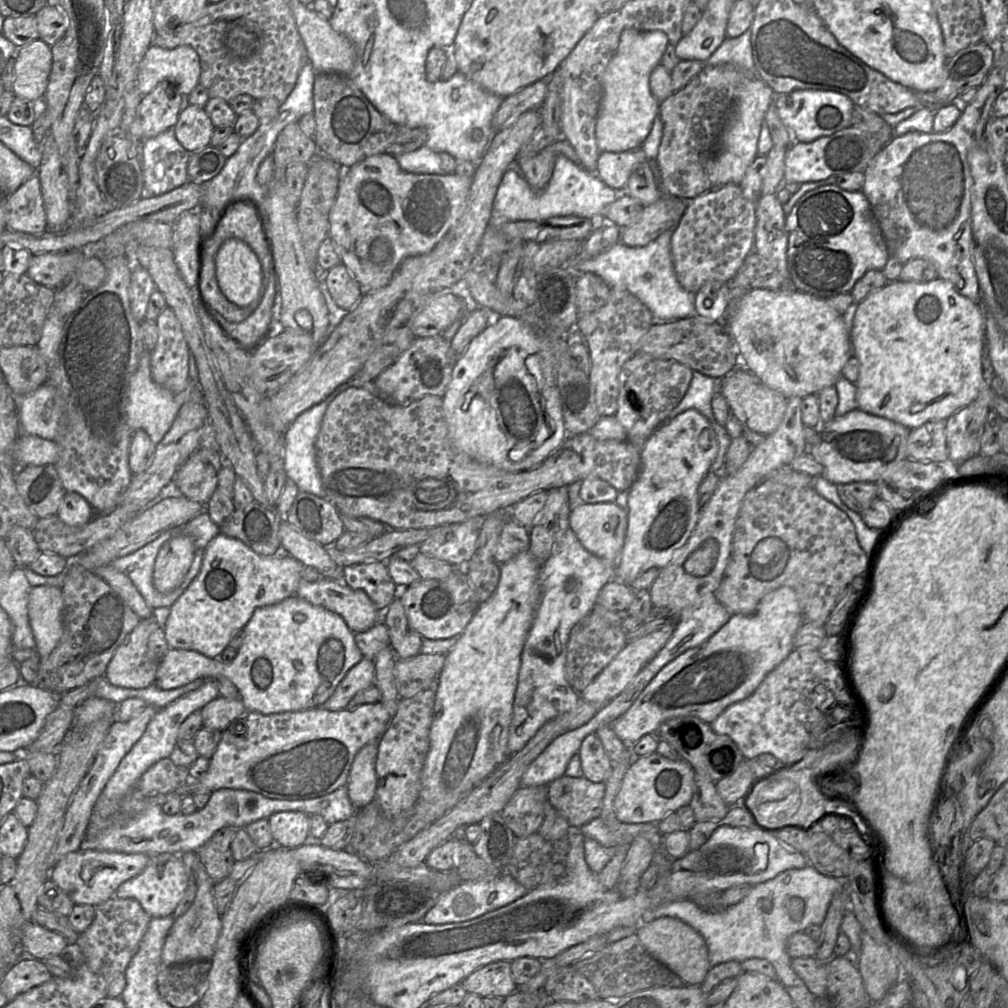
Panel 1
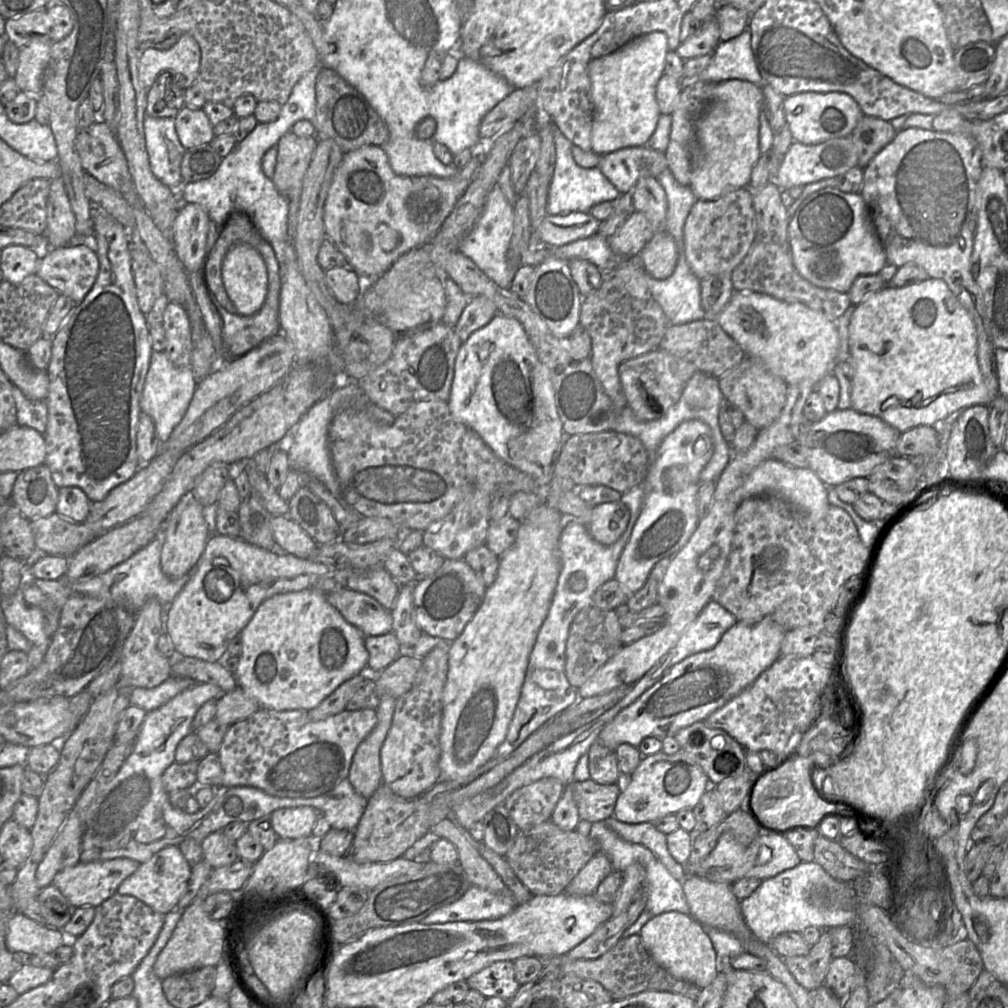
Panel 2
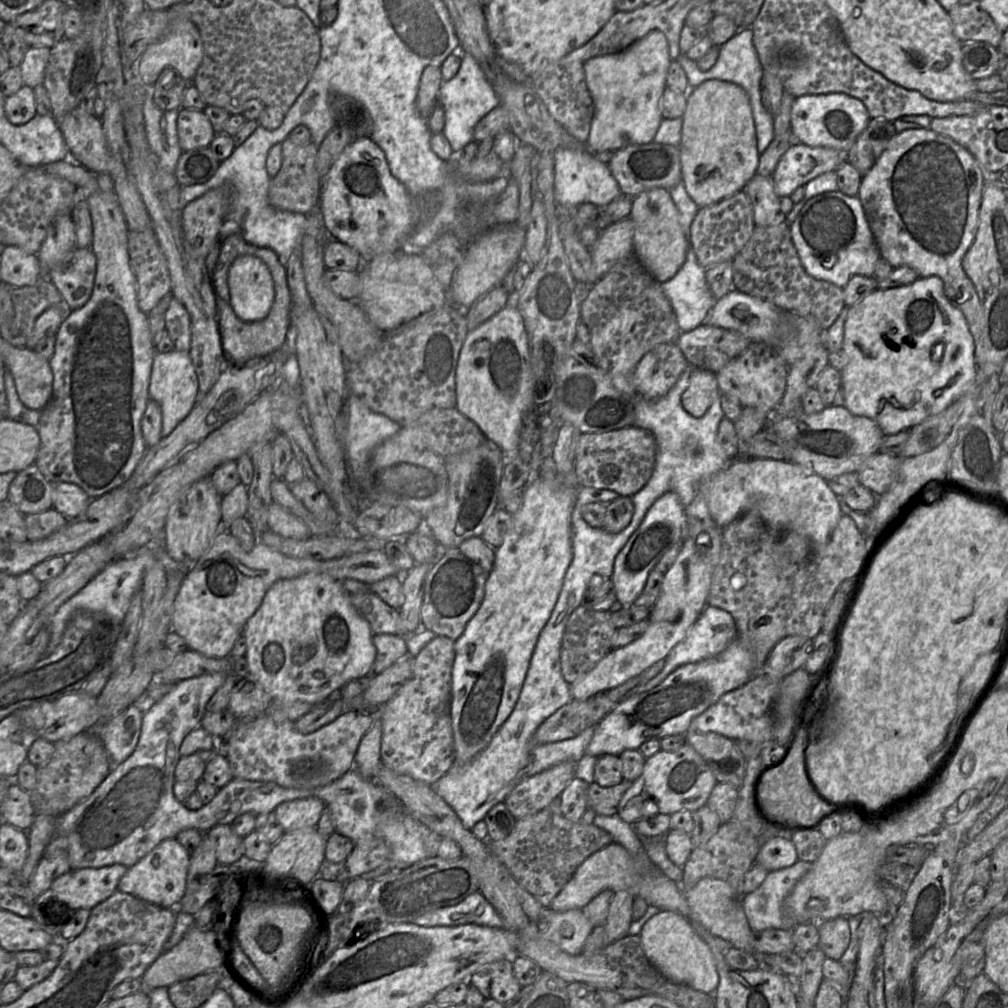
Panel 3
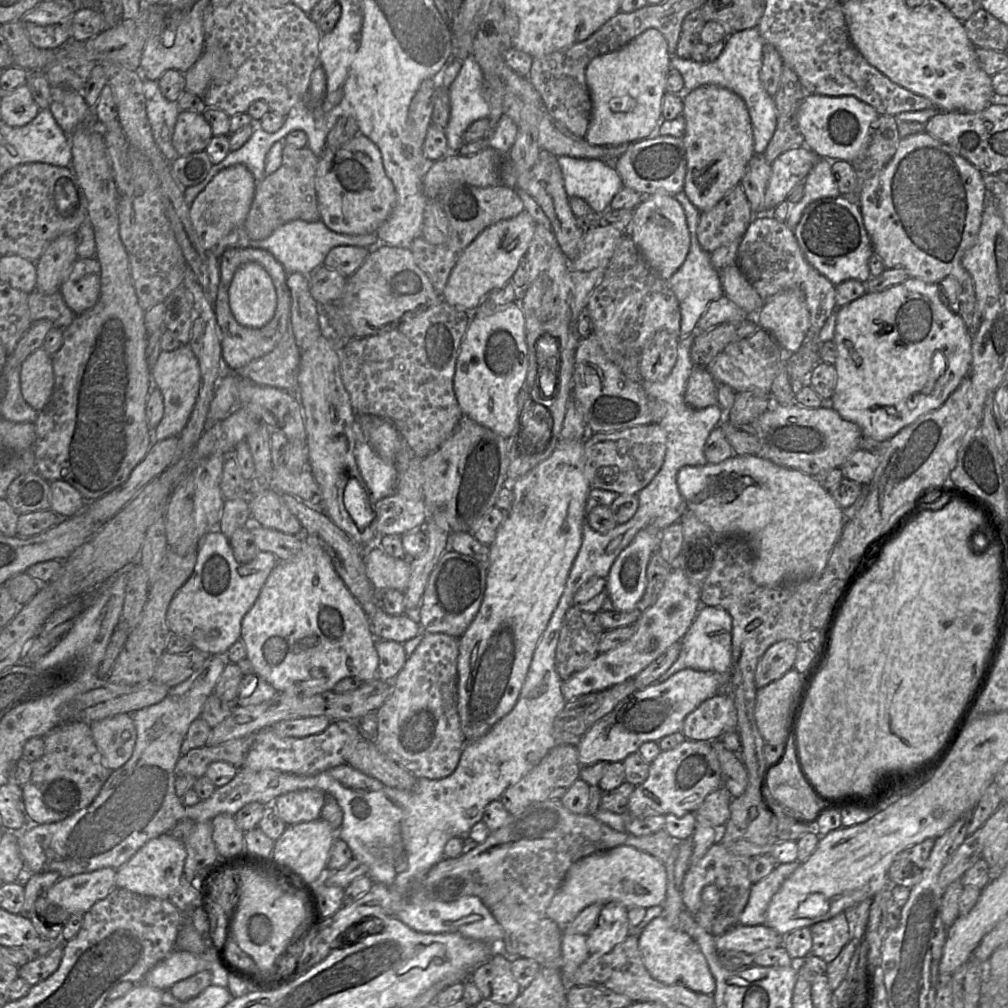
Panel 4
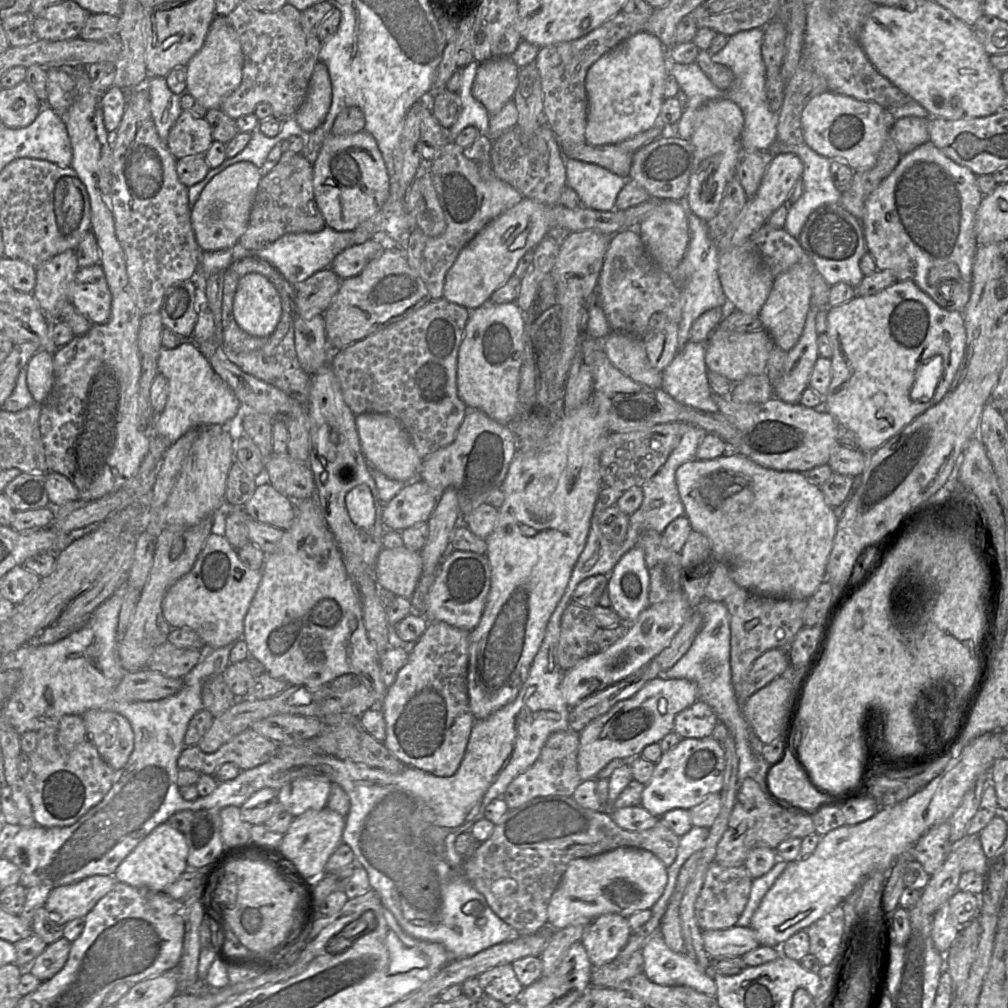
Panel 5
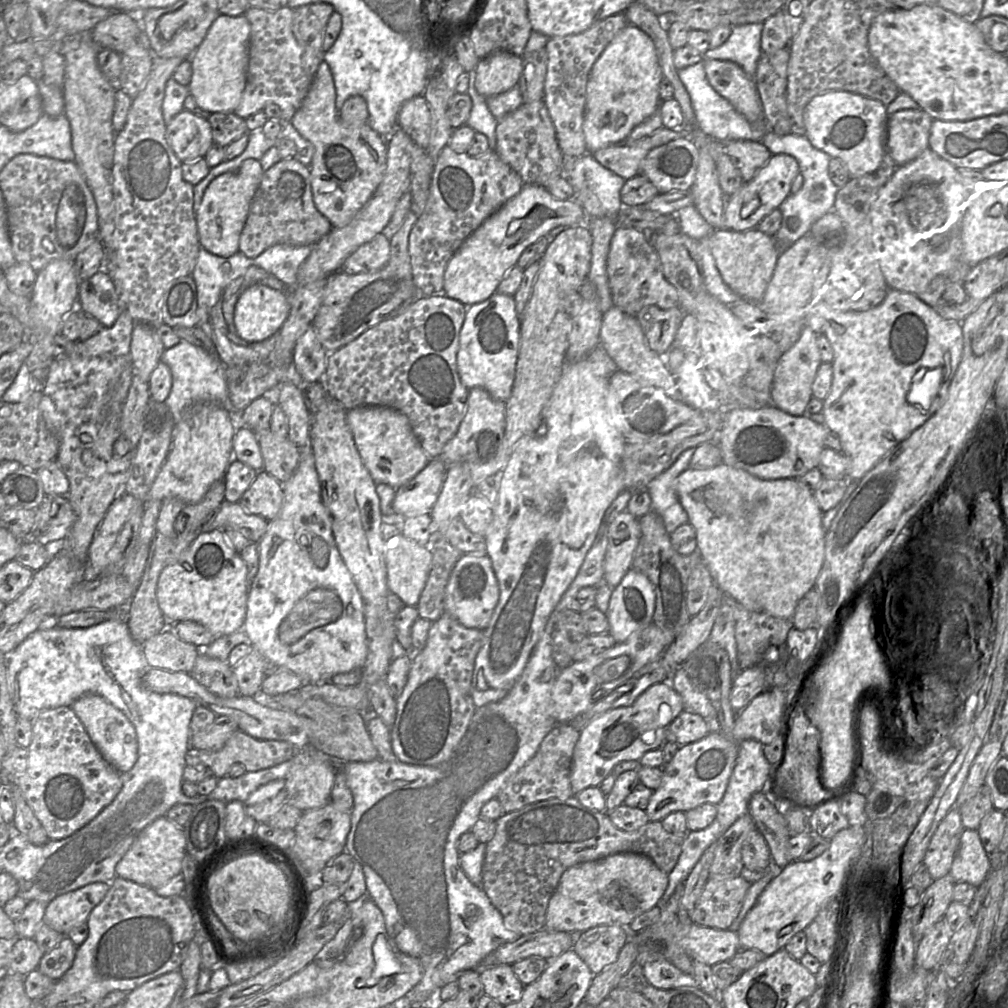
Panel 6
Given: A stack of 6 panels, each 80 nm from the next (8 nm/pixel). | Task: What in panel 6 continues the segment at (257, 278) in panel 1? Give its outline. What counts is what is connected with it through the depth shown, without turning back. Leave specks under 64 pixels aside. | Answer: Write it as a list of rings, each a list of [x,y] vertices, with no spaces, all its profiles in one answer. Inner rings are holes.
[[[262,284],[252,285],[236,303],[236,333],[248,343],[263,342],[281,329],[289,316],[290,308],[288,293]]]

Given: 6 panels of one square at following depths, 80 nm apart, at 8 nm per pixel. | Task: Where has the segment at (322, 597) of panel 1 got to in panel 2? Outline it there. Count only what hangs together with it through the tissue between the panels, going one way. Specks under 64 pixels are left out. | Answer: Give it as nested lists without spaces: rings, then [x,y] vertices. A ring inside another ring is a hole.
[[[343,587],[324,593],[350,624],[356,626],[365,636],[378,636],[392,632],[391,610],[383,607],[370,595]]]

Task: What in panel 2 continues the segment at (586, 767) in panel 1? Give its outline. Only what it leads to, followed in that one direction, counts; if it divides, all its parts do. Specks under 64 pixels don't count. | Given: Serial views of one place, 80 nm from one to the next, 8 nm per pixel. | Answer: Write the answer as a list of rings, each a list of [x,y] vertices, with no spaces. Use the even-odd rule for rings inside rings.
[[[598,740],[587,752],[590,779],[599,784],[614,784],[621,780],[617,758],[613,751],[605,747]]]

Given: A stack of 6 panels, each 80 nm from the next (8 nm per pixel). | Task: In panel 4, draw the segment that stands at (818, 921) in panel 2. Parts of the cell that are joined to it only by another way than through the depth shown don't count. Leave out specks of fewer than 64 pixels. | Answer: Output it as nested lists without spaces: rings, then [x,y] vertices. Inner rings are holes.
[[[797,860],[791,863],[777,863],[766,877],[752,883],[748,901],[738,923],[745,926],[763,925],[771,898],[799,864]]]

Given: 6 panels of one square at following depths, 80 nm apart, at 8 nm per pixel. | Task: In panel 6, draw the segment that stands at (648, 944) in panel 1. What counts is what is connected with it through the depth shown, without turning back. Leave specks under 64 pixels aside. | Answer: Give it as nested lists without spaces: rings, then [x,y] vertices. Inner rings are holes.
[[[667,959],[645,963],[643,973],[647,981],[658,989],[698,987],[694,976],[682,972]]]

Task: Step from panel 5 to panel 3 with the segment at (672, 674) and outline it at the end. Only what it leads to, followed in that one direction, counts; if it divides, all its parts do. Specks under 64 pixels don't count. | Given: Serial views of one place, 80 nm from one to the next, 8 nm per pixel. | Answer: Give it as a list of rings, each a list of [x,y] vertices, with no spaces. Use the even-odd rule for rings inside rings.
[[[706,605],[703,612],[692,625],[685,638],[680,641],[664,659],[662,670],[646,684],[638,689],[638,693],[646,692],[664,681],[667,676],[679,666],[696,663],[707,658],[714,657],[724,651],[727,646],[737,638],[737,628],[733,616],[718,607]]]

